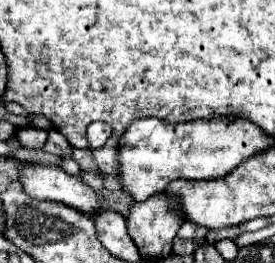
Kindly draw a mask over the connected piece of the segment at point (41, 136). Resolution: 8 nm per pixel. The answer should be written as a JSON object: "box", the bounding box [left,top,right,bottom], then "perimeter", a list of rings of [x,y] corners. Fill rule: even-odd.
{"box":[16,128,48,150],"perimeter":[[[26,128],[26,130],[20,130],[16,134],[16,138],[22,142],[22,146],[30,148],[30,150],[40,150],[48,138],[48,132],[44,130],[32,130],[32,128]]]}

